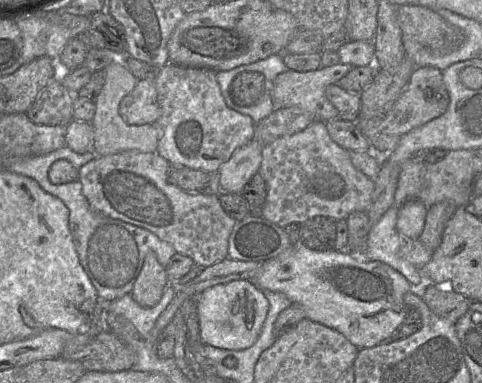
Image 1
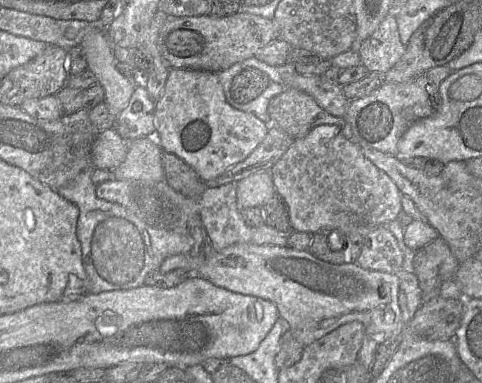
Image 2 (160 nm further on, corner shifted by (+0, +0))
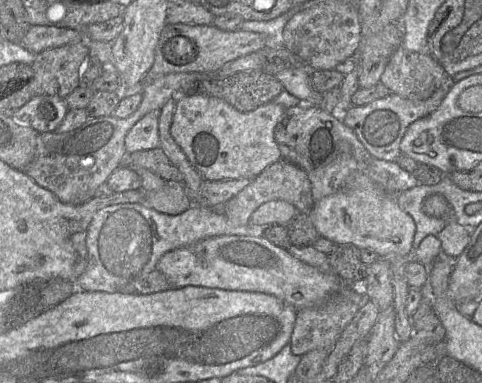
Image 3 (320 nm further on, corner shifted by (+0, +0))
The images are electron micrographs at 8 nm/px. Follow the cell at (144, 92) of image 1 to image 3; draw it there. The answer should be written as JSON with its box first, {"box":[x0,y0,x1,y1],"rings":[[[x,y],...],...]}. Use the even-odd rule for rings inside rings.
{"box":[125,112,159,154],"rings":[[[149,112],[143,116],[125,137],[125,149],[128,154],[155,149],[159,144],[158,112]]]}

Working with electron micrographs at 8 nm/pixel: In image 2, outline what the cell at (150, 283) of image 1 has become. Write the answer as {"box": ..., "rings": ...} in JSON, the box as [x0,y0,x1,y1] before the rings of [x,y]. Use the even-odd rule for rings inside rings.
{"box":[159,243,403,346],"rings":[[[238,243],[216,252],[207,259],[198,259],[188,254],[177,254],[166,258],[159,272],[167,273],[175,269],[184,269],[191,275],[198,275],[218,287],[259,297],[273,302],[280,317],[288,323],[295,338],[307,346],[322,338],[338,327],[354,321],[361,322],[369,336],[380,336],[381,340],[402,332],[403,321],[399,304],[400,279],[397,274],[367,270],[357,262],[332,264],[316,257],[308,250],[295,250],[289,245],[257,245]]]}

